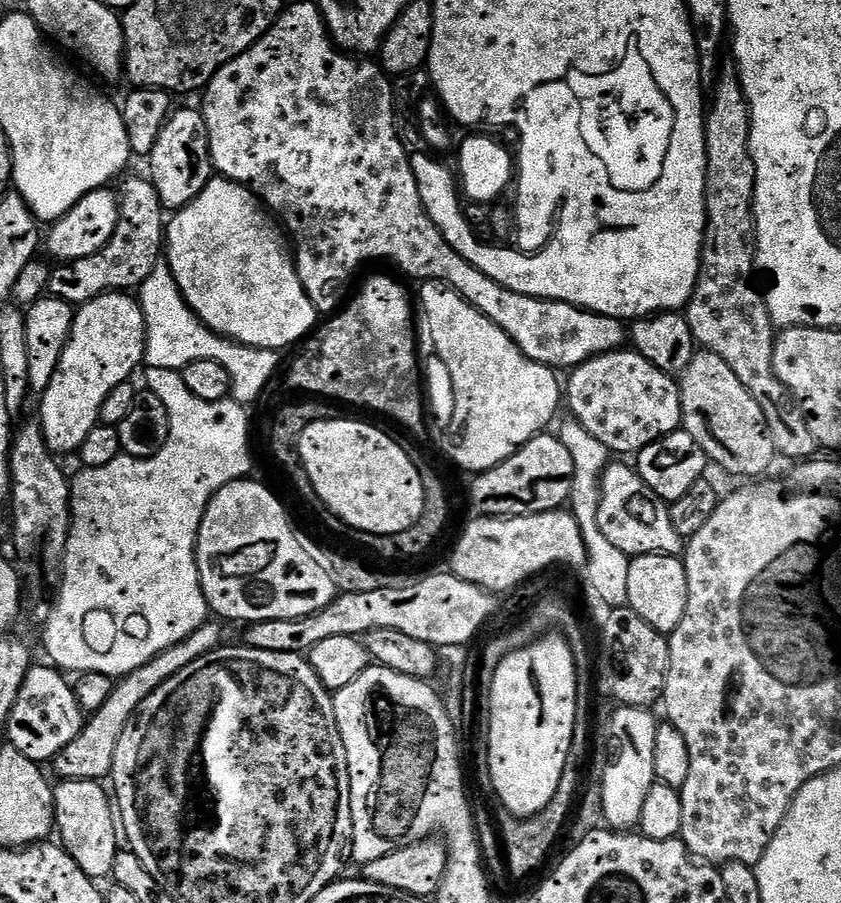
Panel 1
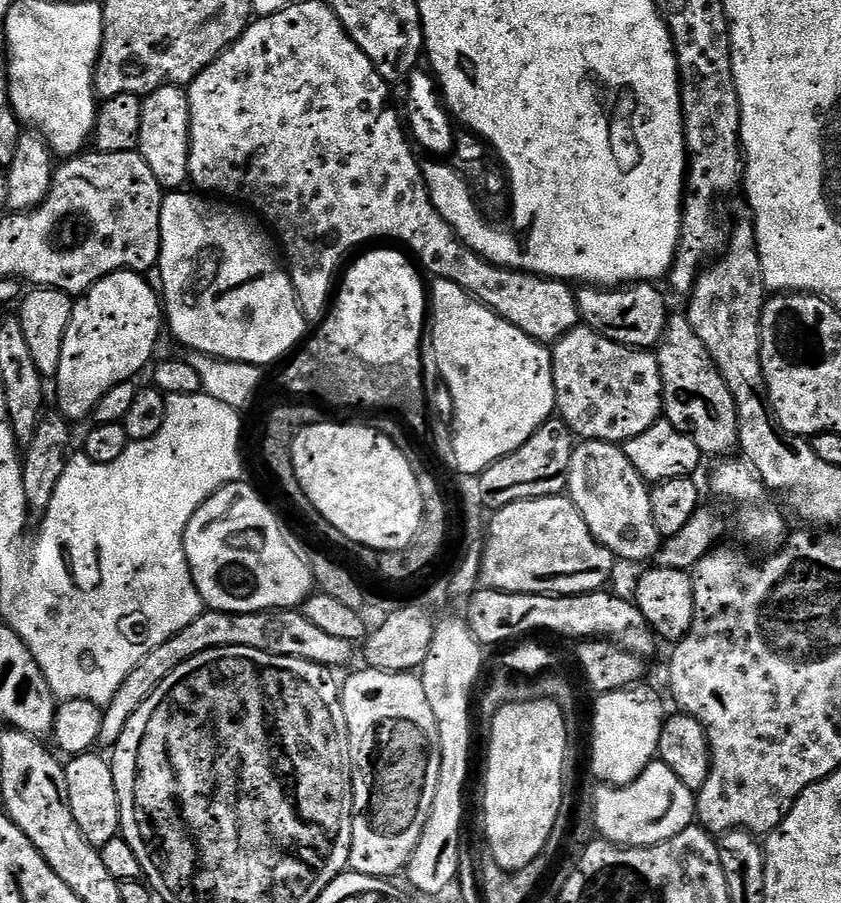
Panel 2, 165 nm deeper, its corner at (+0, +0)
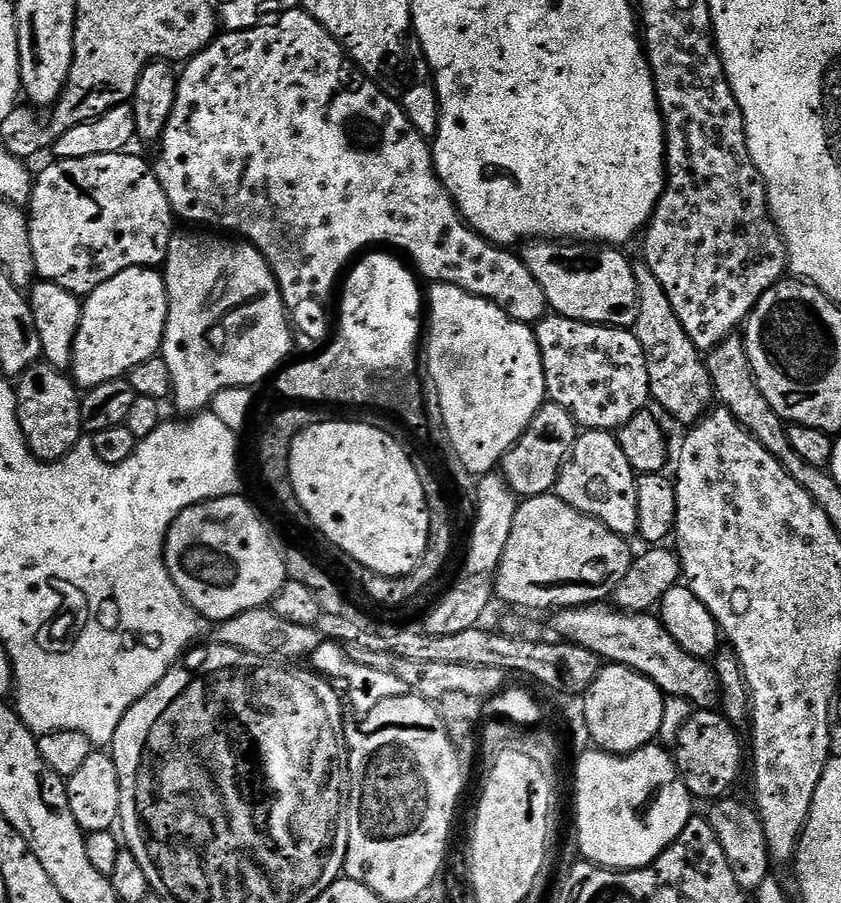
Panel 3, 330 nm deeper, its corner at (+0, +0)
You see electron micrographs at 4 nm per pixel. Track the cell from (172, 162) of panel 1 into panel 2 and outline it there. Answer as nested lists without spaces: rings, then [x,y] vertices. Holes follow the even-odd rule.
[[[163,84],[143,97],[142,130],[139,154],[150,166],[161,189],[180,190],[189,183],[190,170],[190,102],[187,91],[174,84]]]

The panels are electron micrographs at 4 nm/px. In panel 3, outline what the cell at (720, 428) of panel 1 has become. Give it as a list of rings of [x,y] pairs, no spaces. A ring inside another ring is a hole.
[[[643,262],[633,263],[632,269],[640,299],[634,331],[646,354],[651,399],[655,403],[657,400],[683,426],[698,424],[714,404],[712,379],[705,357],[694,346],[694,342],[690,342],[690,334],[682,330],[682,322],[678,322],[678,314],[674,314],[674,306],[670,306],[670,298],[666,298],[662,282],[654,278],[654,270],[650,270]]]

